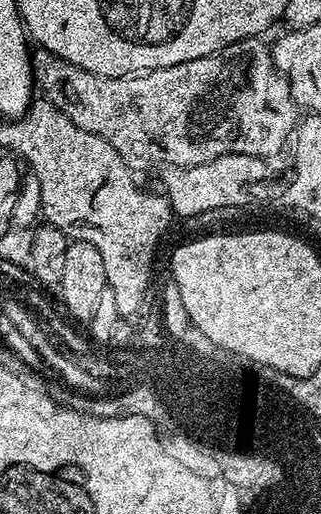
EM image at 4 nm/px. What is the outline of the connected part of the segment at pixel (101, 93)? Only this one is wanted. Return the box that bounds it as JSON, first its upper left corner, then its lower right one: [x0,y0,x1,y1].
[31,37,299,171]

